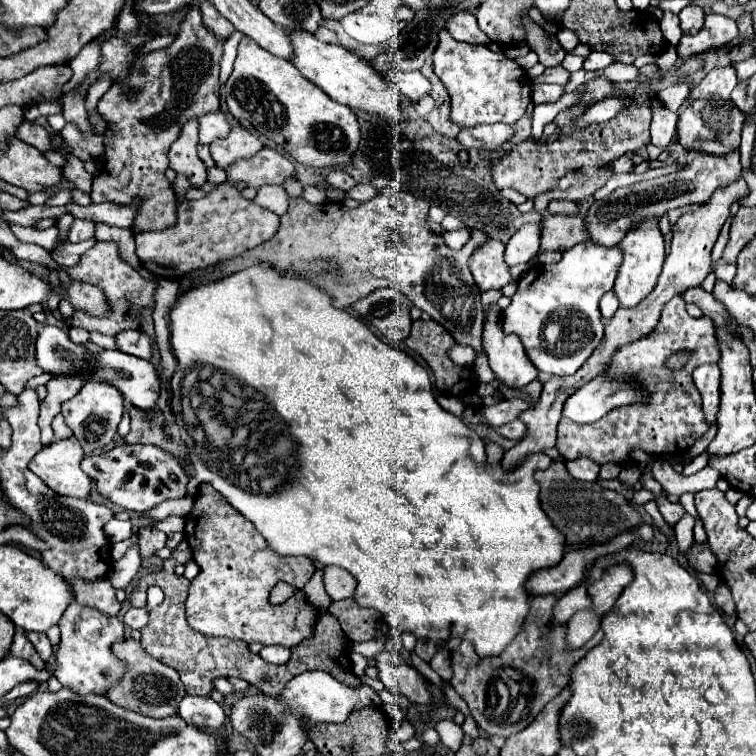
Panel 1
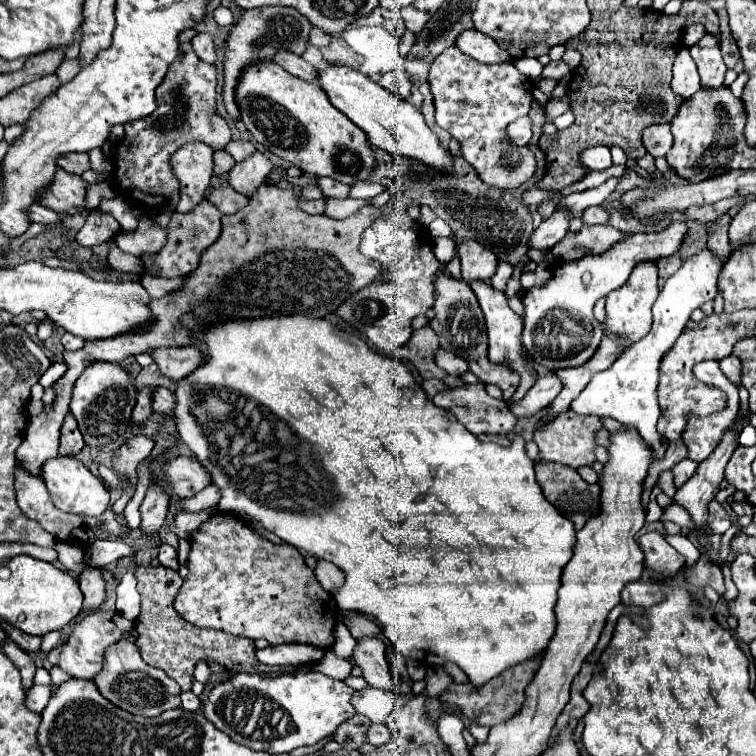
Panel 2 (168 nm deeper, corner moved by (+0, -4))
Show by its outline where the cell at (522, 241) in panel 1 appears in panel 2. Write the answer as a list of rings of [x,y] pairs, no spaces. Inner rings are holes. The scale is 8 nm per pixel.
[[[554,212],[548,220],[544,220],[528,240],[528,250],[550,250],[556,242],[564,238],[568,232],[568,218],[566,212]]]

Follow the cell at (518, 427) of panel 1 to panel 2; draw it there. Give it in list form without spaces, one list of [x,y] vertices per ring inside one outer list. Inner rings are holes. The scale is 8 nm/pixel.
[[[478,382],[478,384],[466,384],[462,388],[456,388],[456,390],[450,390],[446,394],[436,394],[434,398],[434,404],[440,406],[440,408],[446,408],[450,410],[460,424],[464,424],[466,430],[470,430],[472,434],[492,434],[492,436],[506,436],[506,434],[512,434],[514,432],[514,426],[516,426],[516,418],[512,416],[512,412],[508,410],[508,404],[504,400],[498,400],[498,398],[492,398],[486,394],[484,390],[484,384]]]

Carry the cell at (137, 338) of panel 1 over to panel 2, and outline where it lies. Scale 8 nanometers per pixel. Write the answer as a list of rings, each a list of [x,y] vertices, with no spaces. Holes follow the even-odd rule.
[[[168,346],[168,348],[148,350],[148,354],[154,358],[160,372],[176,382],[182,380],[184,376],[188,376],[192,370],[196,370],[200,366],[200,362],[204,360],[202,352],[196,346],[184,346],[184,348]]]

